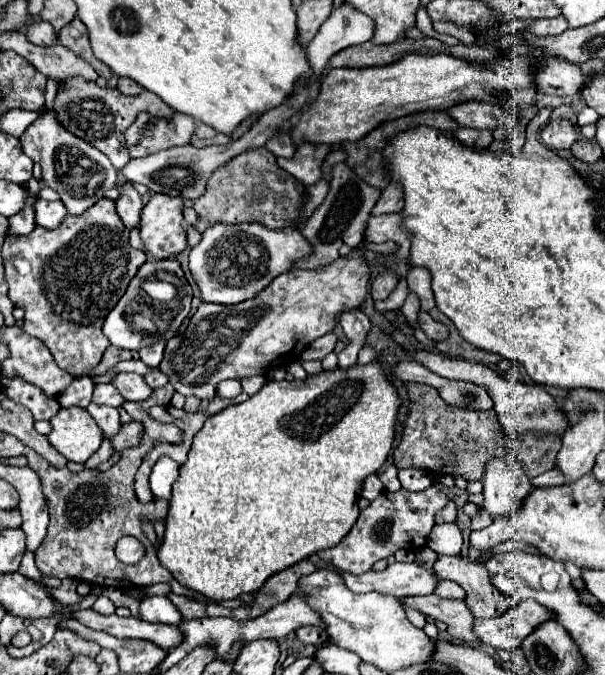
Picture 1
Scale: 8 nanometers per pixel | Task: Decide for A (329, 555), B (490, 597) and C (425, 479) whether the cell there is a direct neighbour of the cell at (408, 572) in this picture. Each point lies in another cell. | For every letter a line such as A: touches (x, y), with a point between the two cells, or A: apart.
A: touches (355, 574)
B: touches (436, 574)
C: apart

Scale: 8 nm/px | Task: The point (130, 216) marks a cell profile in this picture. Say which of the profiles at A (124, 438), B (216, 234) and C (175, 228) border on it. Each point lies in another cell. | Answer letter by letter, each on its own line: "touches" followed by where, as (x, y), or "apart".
A: apart
B: apart
C: touches (140, 217)

